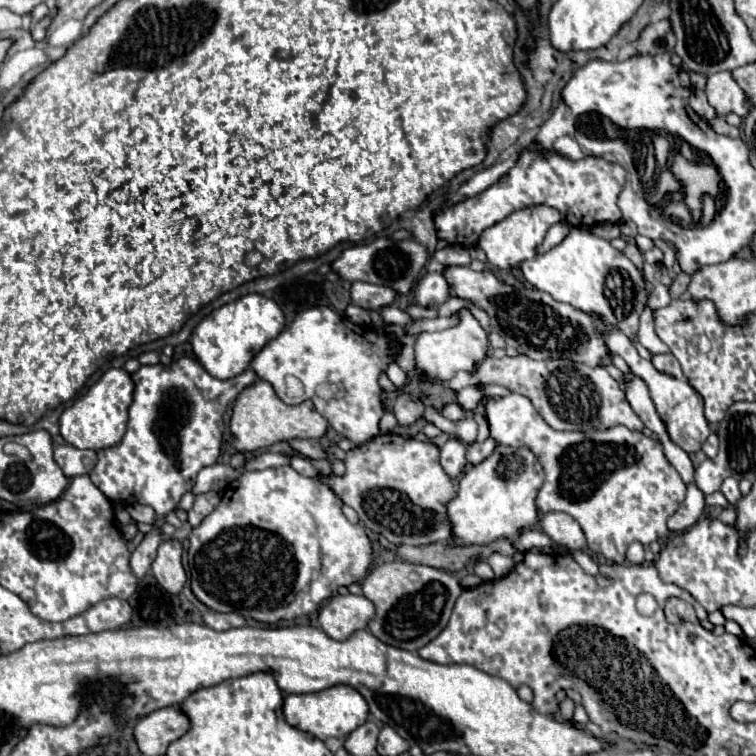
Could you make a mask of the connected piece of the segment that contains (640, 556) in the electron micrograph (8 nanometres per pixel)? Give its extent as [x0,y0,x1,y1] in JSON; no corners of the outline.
[626,542,644,564]

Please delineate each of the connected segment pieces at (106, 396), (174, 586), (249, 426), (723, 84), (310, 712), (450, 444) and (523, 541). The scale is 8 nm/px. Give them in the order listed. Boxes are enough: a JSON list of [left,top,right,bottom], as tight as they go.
[[60,368,134,450],[152,540,186,594],[230,380,328,454],[706,72,752,118],[284,686,368,740],[440,438,466,478],[514,530,558,552]]

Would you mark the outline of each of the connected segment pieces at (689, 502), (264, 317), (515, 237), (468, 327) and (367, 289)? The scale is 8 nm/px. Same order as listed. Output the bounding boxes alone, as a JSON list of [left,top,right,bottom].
[[668,482,704,532],[192,294,284,380],[478,204,562,268],[414,308,488,380],[352,282,396,310]]

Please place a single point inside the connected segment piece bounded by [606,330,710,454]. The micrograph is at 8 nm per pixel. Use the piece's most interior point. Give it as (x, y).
(678, 404)

